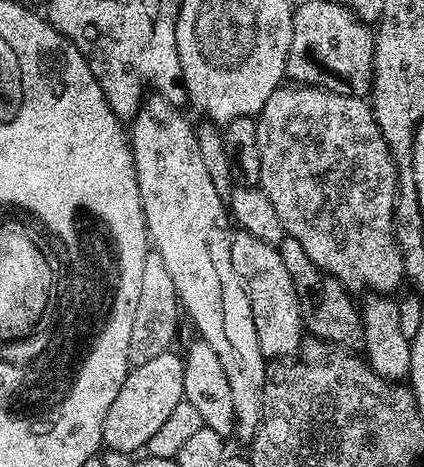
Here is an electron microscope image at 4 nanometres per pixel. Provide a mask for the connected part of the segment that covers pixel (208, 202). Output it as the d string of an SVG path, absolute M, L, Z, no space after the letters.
M150 92L143 97L142 105L138 107L134 113L132 125L128 128L128 141L130 143L130 151L134 153L134 167L136 168L136 180L140 188L140 196L142 197L142 211L146 217L146 233L149 241L152 243L153 249L164 260L164 268L168 268L168 273L172 275L172 284L176 284L176 292L181 307L194 321L194 326L198 329L197 337L203 342L212 344L216 357L220 359L220 364L224 364L224 376L228 376L228 388L232 388L232 404L234 405L234 428L237 437L242 437L246 444L254 441L254 434L258 430L260 424L260 416L262 415L262 405L264 404L264 380L266 379L266 367L268 360L260 352L260 344L256 340L256 324L252 324L252 308L250 301L246 295L246 285L240 280L240 276L236 276L236 268L232 268L232 256L230 255L230 240L232 237L232 219L228 213L228 206L220 200L220 195L215 191L215 185L208 176L207 169L204 168L203 157L200 156L200 147L197 143L195 127L190 124L189 120L182 115L183 111L179 107L173 106L166 97L157 92Z

